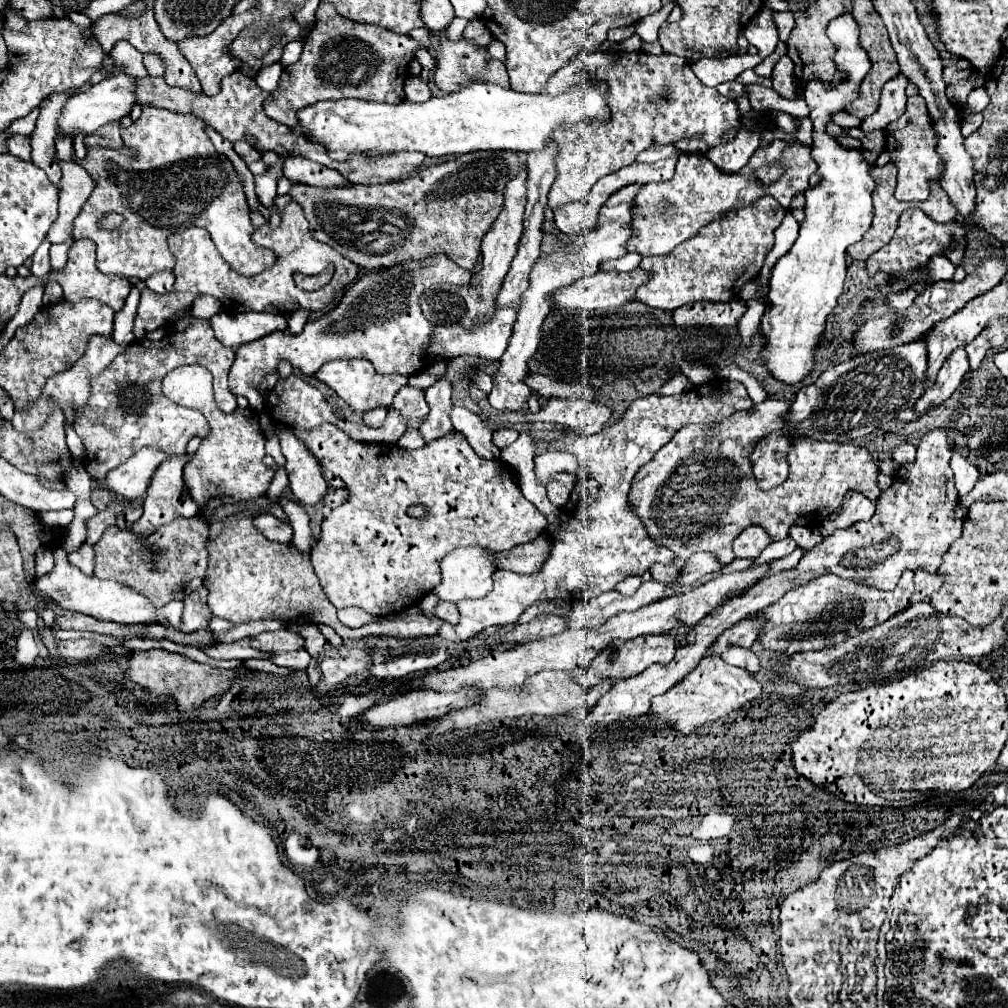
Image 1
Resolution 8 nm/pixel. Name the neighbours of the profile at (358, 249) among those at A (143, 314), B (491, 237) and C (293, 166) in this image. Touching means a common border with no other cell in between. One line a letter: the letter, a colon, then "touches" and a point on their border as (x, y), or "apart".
A: touches (321, 241)
B: touches (500, 208)
C: touches (319, 186)

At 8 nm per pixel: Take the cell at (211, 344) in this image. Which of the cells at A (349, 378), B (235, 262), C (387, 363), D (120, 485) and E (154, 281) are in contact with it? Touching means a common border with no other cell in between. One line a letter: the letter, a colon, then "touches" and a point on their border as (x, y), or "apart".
A: apart
B: apart
C: touches (228, 375)
D: touches (133, 454)
E: apart

